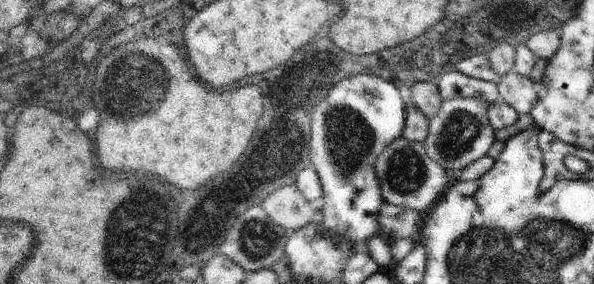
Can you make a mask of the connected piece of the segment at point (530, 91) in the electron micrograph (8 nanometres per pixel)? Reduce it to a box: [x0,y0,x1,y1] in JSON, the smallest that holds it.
[497,71,537,117]

